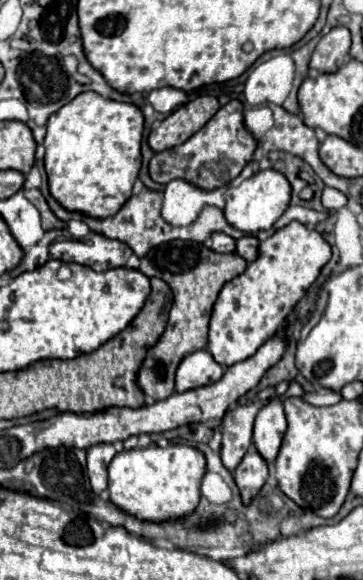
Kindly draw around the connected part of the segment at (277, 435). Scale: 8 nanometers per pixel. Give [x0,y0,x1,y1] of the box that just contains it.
[254,397,286,461]

